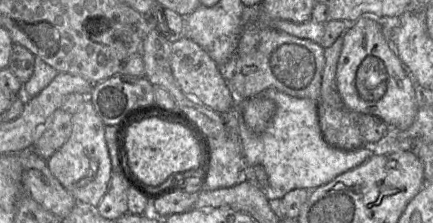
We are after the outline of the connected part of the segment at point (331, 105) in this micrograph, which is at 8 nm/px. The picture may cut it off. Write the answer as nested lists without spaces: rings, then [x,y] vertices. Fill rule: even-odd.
[[[343,35],[339,36],[332,46],[324,49],[325,65],[320,98],[317,101],[317,113],[320,130],[326,143],[334,148],[349,151],[377,143],[388,133],[390,127],[377,116],[354,112],[345,106],[336,86],[336,70],[342,46]]]

